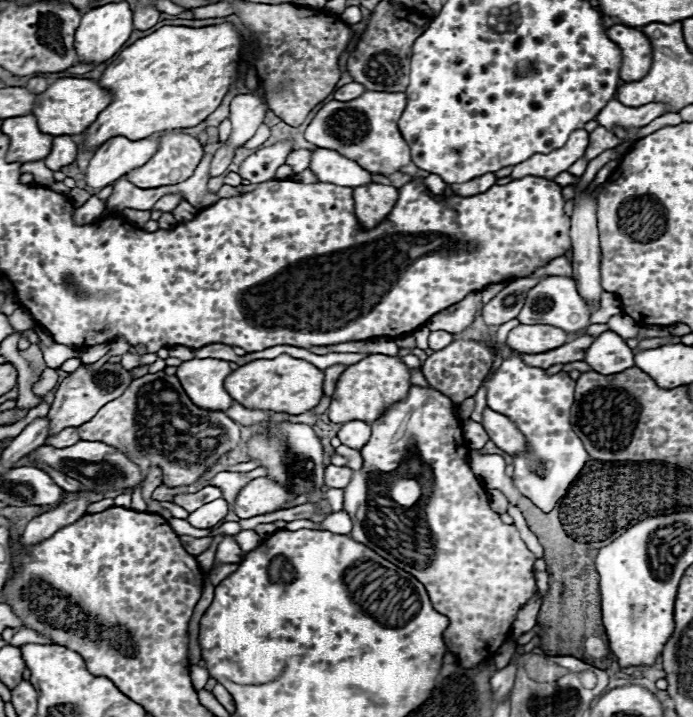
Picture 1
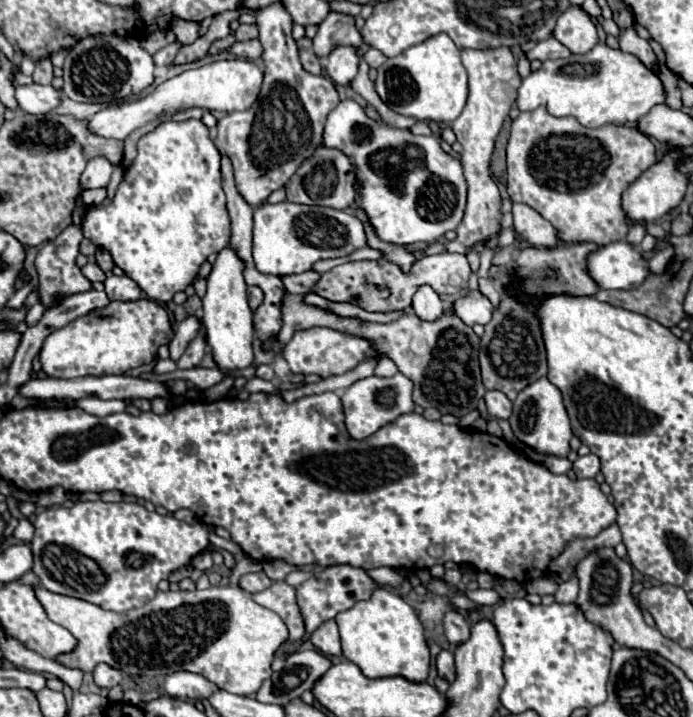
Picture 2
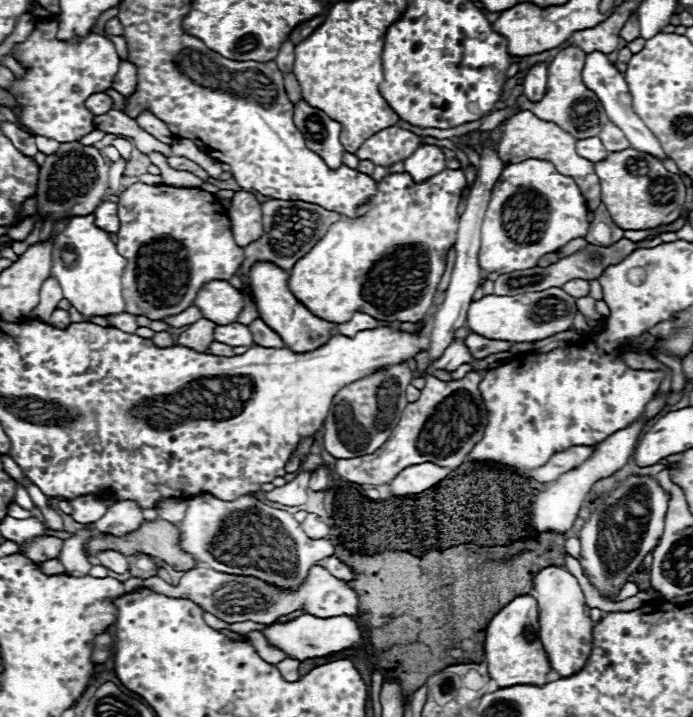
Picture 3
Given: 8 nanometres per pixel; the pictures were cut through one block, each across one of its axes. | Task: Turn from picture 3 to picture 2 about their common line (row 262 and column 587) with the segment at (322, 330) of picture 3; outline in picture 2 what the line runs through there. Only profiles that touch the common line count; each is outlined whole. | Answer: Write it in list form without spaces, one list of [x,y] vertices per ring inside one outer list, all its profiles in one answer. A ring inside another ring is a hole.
[[[612,242],[598,246],[586,258],[590,278],[604,290],[638,288],[648,272],[648,262],[628,242]]]

